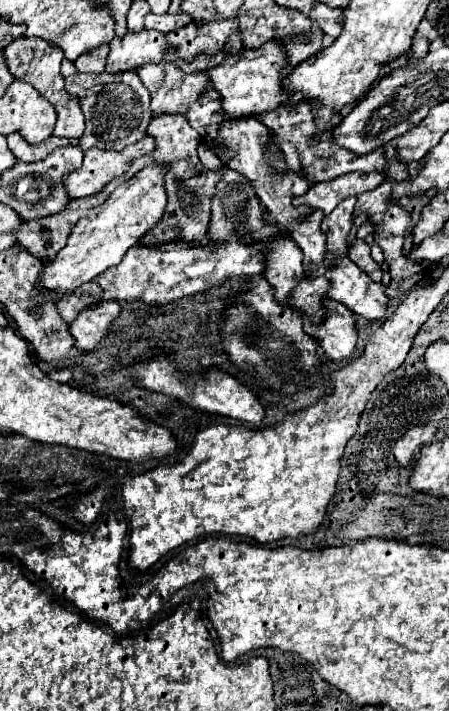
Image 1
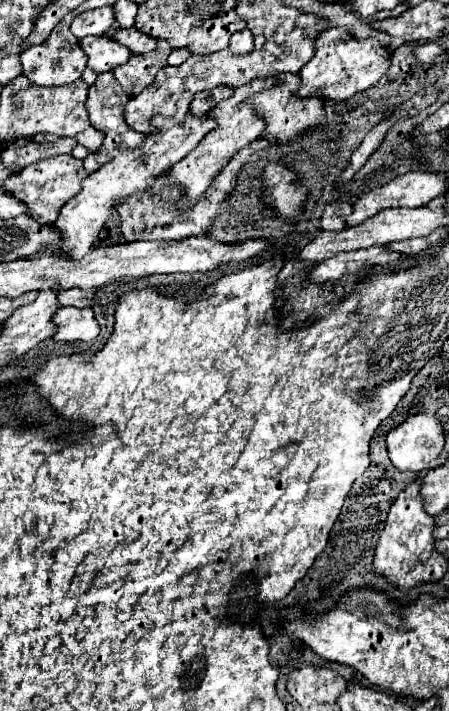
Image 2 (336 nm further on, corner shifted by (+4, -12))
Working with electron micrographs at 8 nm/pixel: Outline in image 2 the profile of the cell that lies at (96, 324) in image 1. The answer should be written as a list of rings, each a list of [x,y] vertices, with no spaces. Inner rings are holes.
[[[59,308],[53,316],[53,322],[57,326],[53,336],[57,342],[89,342],[99,336],[99,324],[91,308]]]

